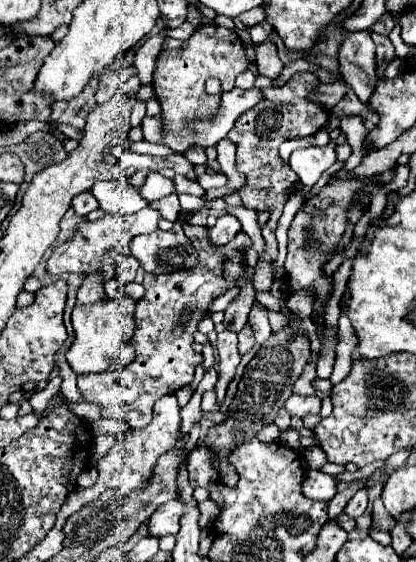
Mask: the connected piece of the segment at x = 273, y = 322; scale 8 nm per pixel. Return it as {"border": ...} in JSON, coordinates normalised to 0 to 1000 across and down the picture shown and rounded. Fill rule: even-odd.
{"border":[[[647,553],[644,568],[656,591],[675,587],[695,573],[695,564],[675,553]]]}

